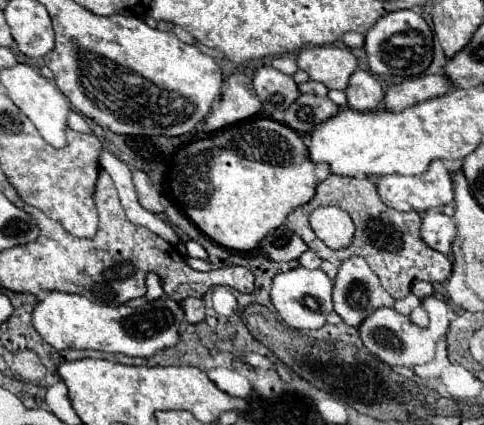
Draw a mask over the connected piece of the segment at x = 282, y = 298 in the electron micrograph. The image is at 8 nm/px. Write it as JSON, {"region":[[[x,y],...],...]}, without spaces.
{"region":[[[299,266],[289,272],[279,272],[273,278],[271,304],[289,326],[299,330],[317,330],[325,324],[325,316],[333,312],[331,288],[333,288],[333,282],[323,270],[307,270]]]}

